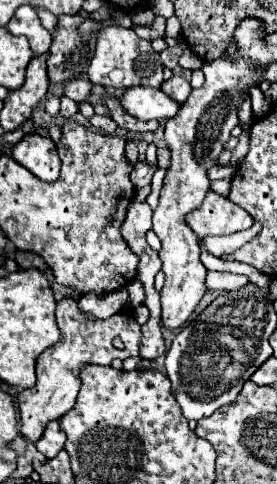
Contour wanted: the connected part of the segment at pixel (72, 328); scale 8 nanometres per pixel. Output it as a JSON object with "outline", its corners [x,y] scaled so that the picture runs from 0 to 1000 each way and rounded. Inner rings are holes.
{"outline":[[[231,612],[202,632],[202,665],[217,678],[217,707],[202,707],[188,719],[159,723],[137,736],[137,748],[130,748],[137,789],[123,802],[79,806],[87,818],[65,818],[65,847],[72,847],[72,872],[79,872],[72,893],[79,893],[79,901],[94,901],[116,913],[130,913],[144,905],[173,868],[209,868],[245,847],[267,843],[274,818],[296,798],[289,769],[303,756],[397,752],[419,740],[455,744],[469,736],[505,736],[513,682],[484,657],[477,636],[448,636],[383,661],[318,657],[282,636],[282,616]],[[412,698],[440,702],[440,711],[448,711],[440,723],[404,711]]]}

